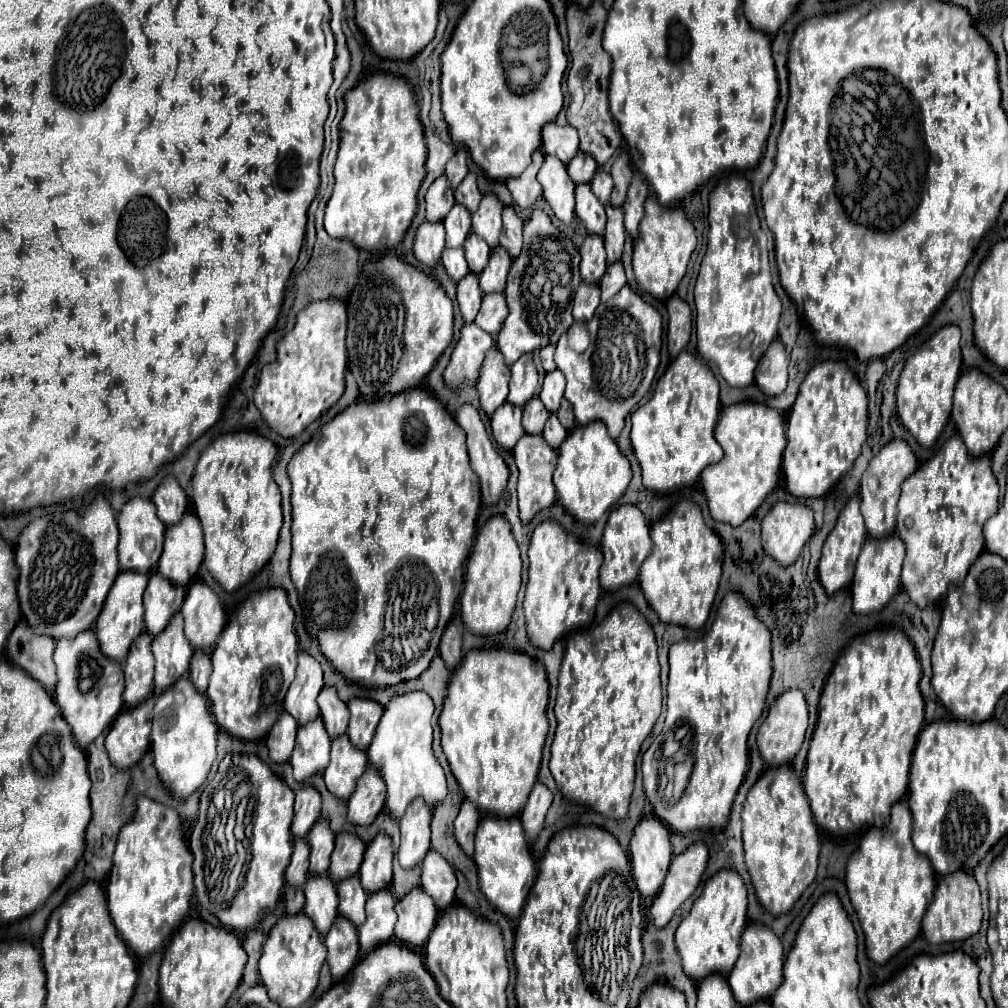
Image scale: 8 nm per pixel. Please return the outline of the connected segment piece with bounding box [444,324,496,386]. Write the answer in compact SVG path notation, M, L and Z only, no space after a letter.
M464 324L460 332L460 340L452 352L450 364L444 372L444 380L448 386L458 386L464 380L476 382L478 368L484 360L484 354L494 346L494 338L480 330L476 324Z

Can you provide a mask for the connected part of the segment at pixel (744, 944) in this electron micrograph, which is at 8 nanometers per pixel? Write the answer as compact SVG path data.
M750 924L740 940L740 956L728 976L734 998L742 1006L750 1006L756 1000L768 1000L774 990L782 984L782 966L784 966L784 948L780 938L764 924Z

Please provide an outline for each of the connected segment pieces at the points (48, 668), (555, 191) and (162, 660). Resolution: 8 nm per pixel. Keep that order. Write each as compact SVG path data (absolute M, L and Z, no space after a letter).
M24 618L12 630L6 646L6 654L12 660L12 664L32 674L32 678L36 678L48 690L56 686L52 652L54 640L48 636L34 634L34 630L28 626L28 622L24 622Z
M546 156L538 172L538 182L542 184L542 196L550 204L554 216L568 224L574 218L574 182L566 174L566 164L554 156Z
M180 612L172 616L164 632L154 636L152 652L154 652L154 688L156 692L164 692L164 688L172 686L180 676L188 672L188 662L194 654L184 634Z

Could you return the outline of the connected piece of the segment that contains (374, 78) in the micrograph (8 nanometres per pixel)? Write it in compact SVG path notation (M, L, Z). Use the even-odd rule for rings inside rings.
M378 72L360 80L360 84L344 96L344 118L340 122L342 140L334 164L334 192L326 204L324 228L330 238L348 238L358 248L390 250L398 246L416 214L416 194L426 174L426 142L420 122L420 108L406 78Z

